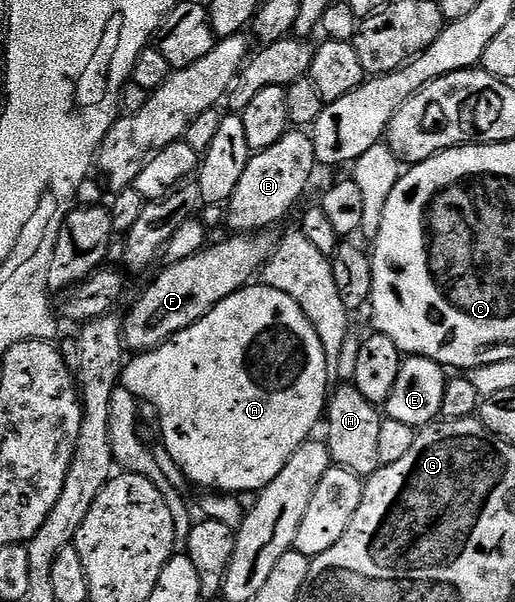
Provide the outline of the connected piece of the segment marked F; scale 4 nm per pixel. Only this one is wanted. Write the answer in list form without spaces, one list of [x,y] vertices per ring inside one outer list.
[[[234,233],[223,243],[207,246],[198,254],[188,257],[185,261],[167,264],[164,271],[147,287],[129,313],[123,318],[123,339],[127,348],[134,353],[150,351],[160,346],[176,332],[183,331],[188,325],[194,324],[206,316],[220,301],[232,297],[232,293],[251,286],[250,279],[259,274],[269,261],[276,246],[276,239],[270,233]]]

